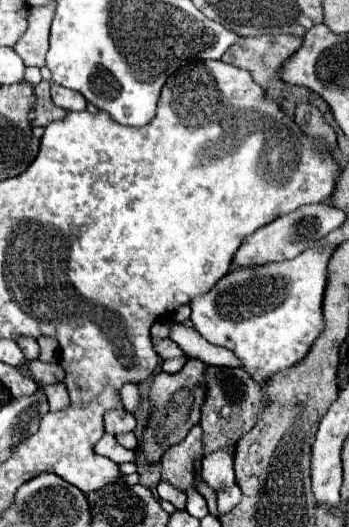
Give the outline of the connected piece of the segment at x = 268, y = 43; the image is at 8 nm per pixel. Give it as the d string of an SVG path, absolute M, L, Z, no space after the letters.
M261 35L261 37L241 37L235 45L231 45L225 55L221 57L223 63L231 63L235 67L247 69L255 83L259 83L269 97L275 97L275 101L281 105L281 95L287 91L287 85L281 81L279 73L285 65L285 61L301 47L301 37L295 35Z

